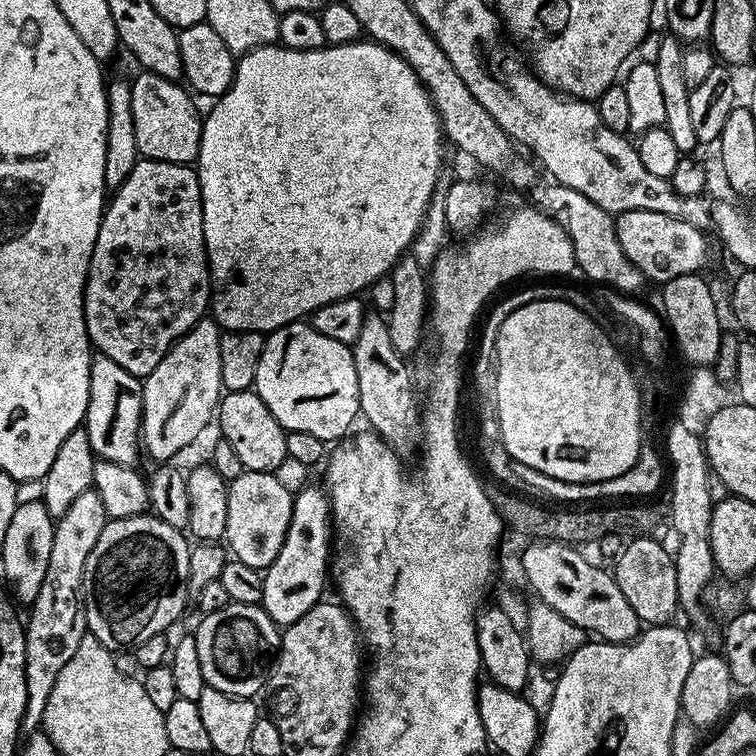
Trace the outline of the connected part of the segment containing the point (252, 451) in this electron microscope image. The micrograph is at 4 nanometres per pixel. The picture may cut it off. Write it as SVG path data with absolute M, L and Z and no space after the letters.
M249 390L247 392L225 391L223 395L221 395L218 405L218 424L219 420L219 435L226 442L230 442L230 447L238 453L238 458L241 460L244 469L275 473L276 468L282 466L282 462L288 456L284 427L276 421L274 414L270 414L266 402L262 402L262 398L254 390Z

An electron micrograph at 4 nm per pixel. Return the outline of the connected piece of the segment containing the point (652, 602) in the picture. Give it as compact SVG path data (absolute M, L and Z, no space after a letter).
M640 534L632 540L620 552L616 560L614 575L618 590L634 606L634 614L638 614L641 625L644 626L668 626L673 623L672 615L678 612L680 599L678 598L678 578L676 577L676 562L671 551L668 552L652 540L651 535Z

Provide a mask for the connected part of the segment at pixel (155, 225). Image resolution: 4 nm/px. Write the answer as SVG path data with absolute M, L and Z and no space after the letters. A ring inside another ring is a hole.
M140 159L136 162L130 177L122 187L113 191L104 217L100 219L98 238L94 242L94 250L88 267L88 281L84 287L84 321L88 331L88 339L92 341L93 349L106 358L114 358L122 370L141 378L150 374L158 362L172 349L172 344L182 338L199 320L205 319L212 298L212 272L208 269L208 251L204 241L204 215L202 214L201 186L199 173L186 164L158 162L157 160Z

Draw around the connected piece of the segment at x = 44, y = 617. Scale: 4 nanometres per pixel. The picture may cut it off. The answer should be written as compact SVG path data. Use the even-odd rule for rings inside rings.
M94 490L78 494L78 499L66 510L66 514L55 521L54 546L50 546L50 566L46 566L46 578L42 580L42 590L38 598L30 605L29 616L26 616L24 637L26 638L26 710L22 725L25 733L31 734L44 723L46 702L50 702L50 694L54 690L54 682L58 682L58 674L62 674L62 666L74 658L78 651L78 642L89 635L84 609L84 571L86 558L90 558L90 550L94 550L94 542L98 542L98 534L107 526L109 517L102 506L102 498Z

